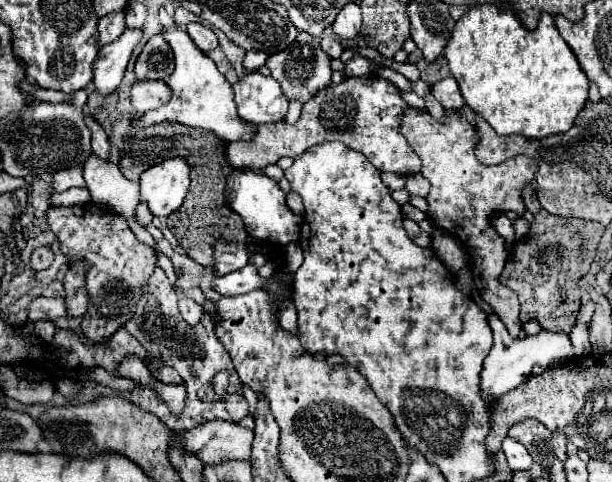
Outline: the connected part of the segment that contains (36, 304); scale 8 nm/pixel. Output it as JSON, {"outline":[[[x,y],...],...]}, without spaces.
{"outline":[[[38,296],[28,306],[28,320],[50,320],[54,316],[66,316],[64,298],[44,298]]]}

